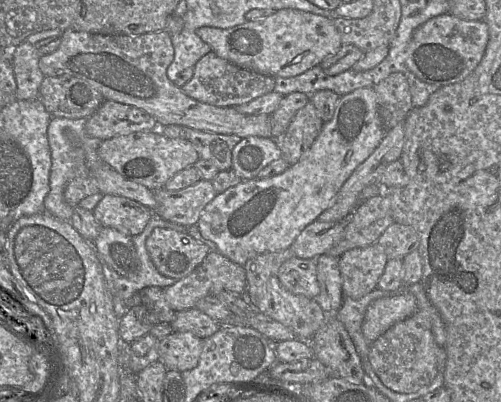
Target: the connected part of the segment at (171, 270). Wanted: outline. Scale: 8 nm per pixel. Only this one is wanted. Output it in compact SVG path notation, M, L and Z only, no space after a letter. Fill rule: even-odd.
M155 228L146 240L146 249L159 273L176 280L194 271L211 250L208 245L196 240L188 233L168 228Z

